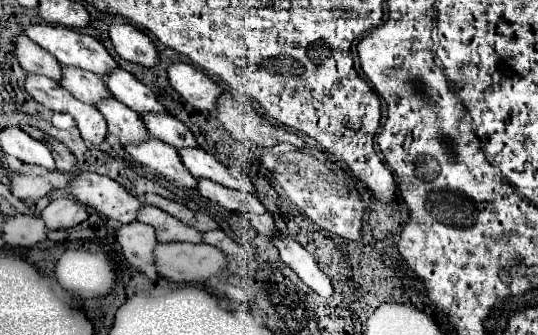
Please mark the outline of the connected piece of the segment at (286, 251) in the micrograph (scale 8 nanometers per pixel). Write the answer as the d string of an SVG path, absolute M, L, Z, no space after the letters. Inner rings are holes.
M282 232L282 238L272 238L272 242L280 250L282 262L286 262L308 288L312 288L322 298L330 298L334 294L328 276L318 268L316 260L296 240Z

